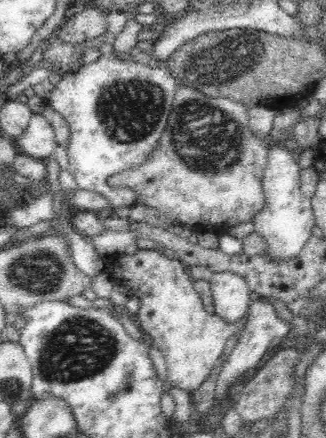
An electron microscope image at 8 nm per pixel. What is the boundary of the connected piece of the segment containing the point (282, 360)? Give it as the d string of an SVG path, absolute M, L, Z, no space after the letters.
M286 344L273 358L269 358L265 366L254 370L256 373L253 373L253 378L244 382L245 386L241 390L239 401L235 404L237 413L241 415L243 422L261 420L262 418L269 421L273 418L273 414L277 414L278 406L281 406L281 400L289 395L294 386L295 375L293 370L297 366L299 356L301 356L299 350L296 350L290 344Z

